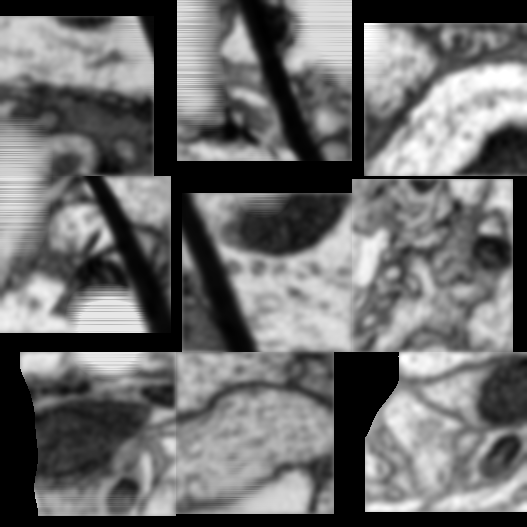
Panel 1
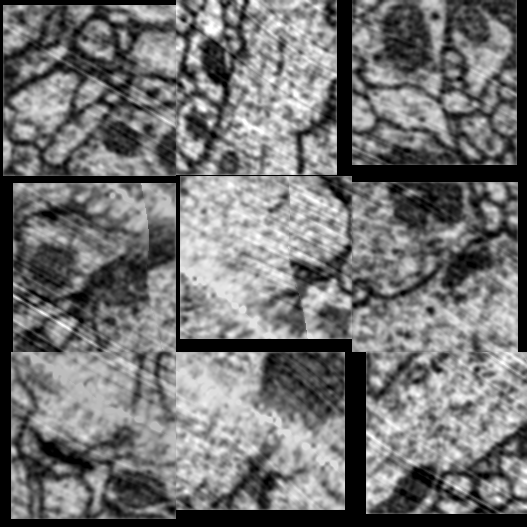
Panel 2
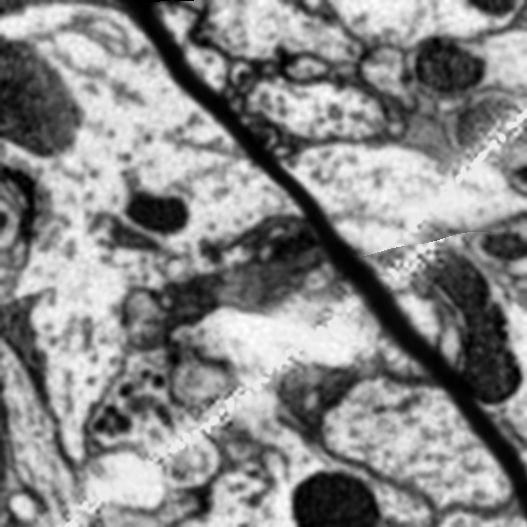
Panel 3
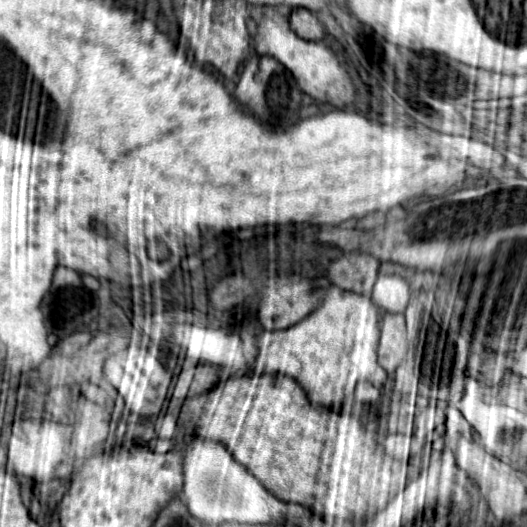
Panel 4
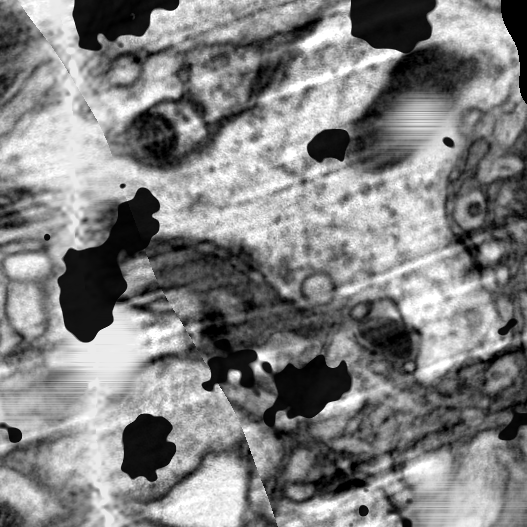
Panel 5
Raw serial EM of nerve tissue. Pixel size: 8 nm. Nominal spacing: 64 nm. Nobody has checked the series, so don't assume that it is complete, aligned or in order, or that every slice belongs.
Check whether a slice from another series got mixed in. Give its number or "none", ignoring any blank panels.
2

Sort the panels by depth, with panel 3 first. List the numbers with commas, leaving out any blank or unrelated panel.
3, 4, 5, 1

